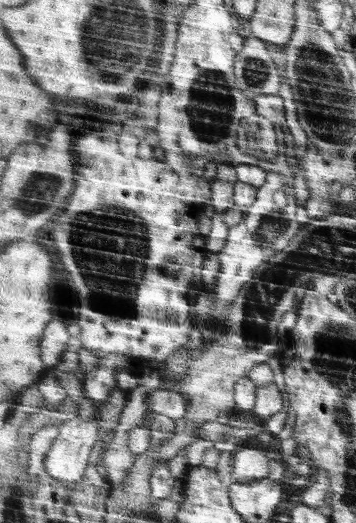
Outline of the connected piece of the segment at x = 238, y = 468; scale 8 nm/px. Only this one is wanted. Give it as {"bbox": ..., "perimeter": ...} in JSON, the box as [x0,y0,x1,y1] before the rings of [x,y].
{"bbox":[233,447,271,484],"perimeter":[[[241,447],[240,451],[234,454],[233,460],[233,482],[250,484],[271,477],[270,457],[265,450]]]}

